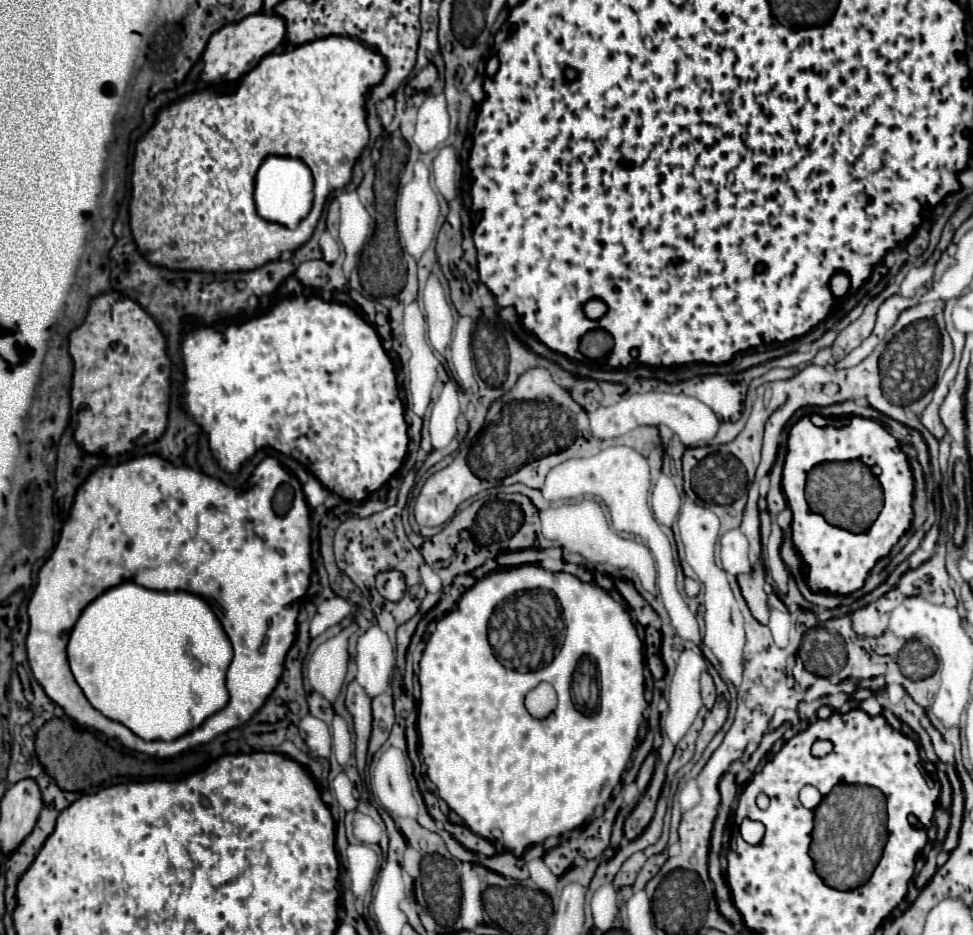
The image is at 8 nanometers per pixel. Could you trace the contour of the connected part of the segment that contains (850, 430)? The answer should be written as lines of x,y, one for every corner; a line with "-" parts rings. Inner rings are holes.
854,416
846,428
818,428
810,418
796,422
788,434
788,452
782,470
782,490
792,510
792,544
804,562
804,576
812,592
828,592
848,596
864,586
870,568
878,560
888,556
898,538
908,530
912,520
912,490
914,480
906,454
900,450
896,438
892,438
878,422
-
860,460
866,466
878,466
882,470
880,484
884,488
884,508
868,532
852,534
842,528
830,526
820,514
812,514
804,500
804,478
822,462
848,462

